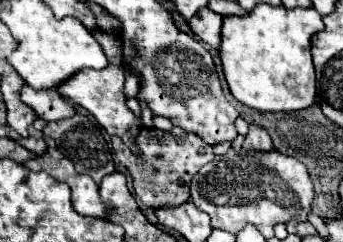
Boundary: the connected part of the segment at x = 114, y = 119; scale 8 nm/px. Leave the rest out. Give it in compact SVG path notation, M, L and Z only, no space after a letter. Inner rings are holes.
M108 65L106 69L100 69L100 71L84 69L78 75L74 75L72 79L68 79L62 87L58 87L62 97L66 97L66 99L74 101L76 105L84 107L86 111L90 111L96 117L96 121L108 131L108 135L118 135L124 141L124 145L134 147L134 141L142 129L142 123L128 109L122 89L124 89L124 69L116 67L116 65Z

